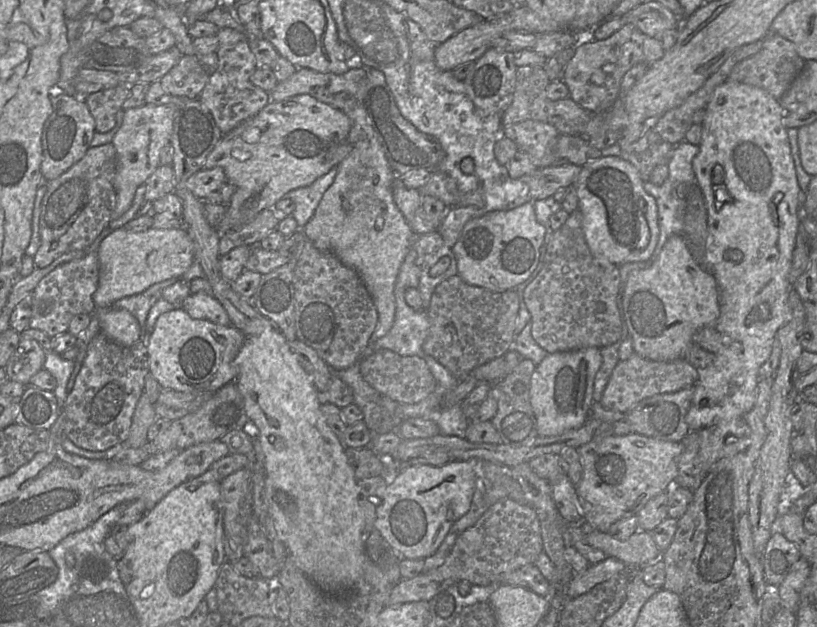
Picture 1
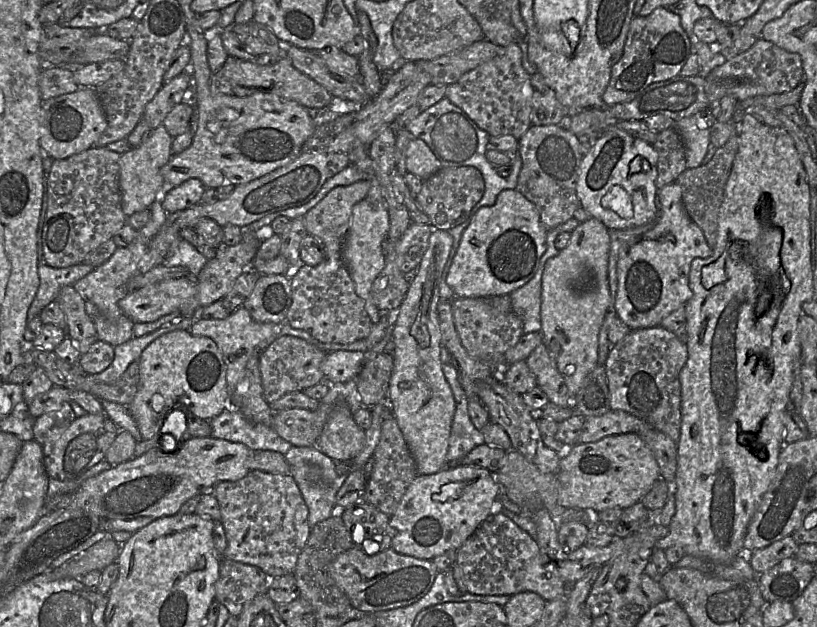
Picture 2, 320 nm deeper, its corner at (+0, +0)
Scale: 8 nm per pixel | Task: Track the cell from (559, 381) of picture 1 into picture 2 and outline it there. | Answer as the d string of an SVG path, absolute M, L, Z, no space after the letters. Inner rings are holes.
M591 217L571 233L566 248L548 260L542 276L540 334L565 381L571 401L585 377L598 364L599 331L610 303L609 253L609 229L598 219ZM592 276L596 278L594 290L587 293L576 291L579 281L587 282Z

